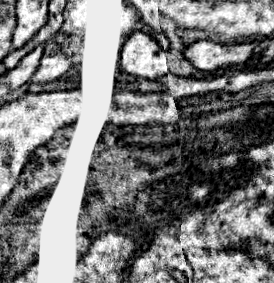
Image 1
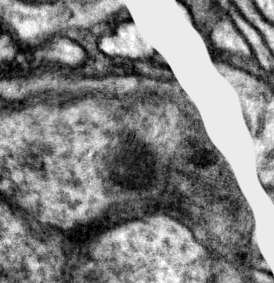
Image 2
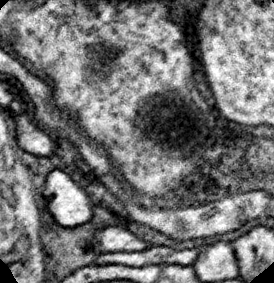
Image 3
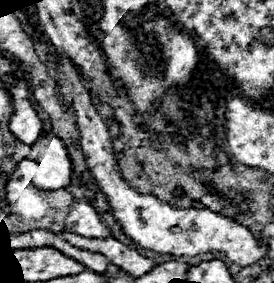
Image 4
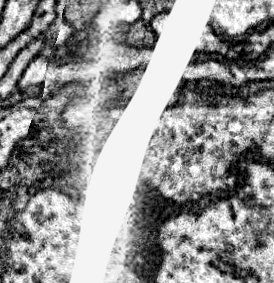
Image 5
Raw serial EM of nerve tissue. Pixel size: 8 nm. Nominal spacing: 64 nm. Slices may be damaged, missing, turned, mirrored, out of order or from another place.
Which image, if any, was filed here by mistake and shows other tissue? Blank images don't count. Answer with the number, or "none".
none

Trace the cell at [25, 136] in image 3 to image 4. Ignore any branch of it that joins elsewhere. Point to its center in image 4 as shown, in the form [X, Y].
[24, 122]

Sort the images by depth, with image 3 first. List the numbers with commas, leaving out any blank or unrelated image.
3, 2, 5, 4, 1

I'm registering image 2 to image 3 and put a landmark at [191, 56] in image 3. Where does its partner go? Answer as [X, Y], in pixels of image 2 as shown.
[93, 225]

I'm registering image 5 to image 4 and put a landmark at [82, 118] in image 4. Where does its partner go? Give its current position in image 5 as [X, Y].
[138, 56]

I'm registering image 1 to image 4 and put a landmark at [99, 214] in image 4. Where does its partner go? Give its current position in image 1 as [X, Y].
[56, 74]

